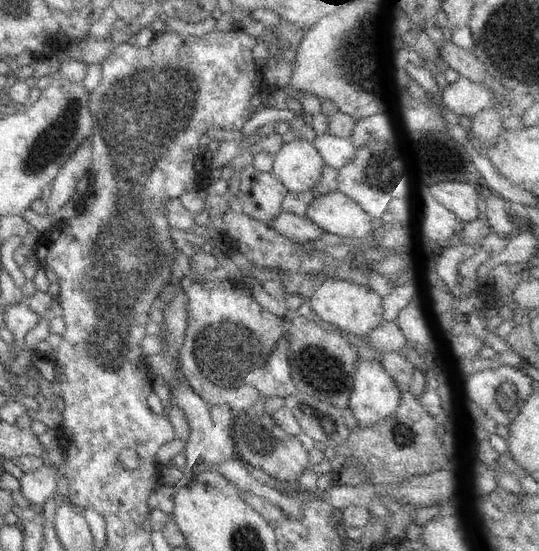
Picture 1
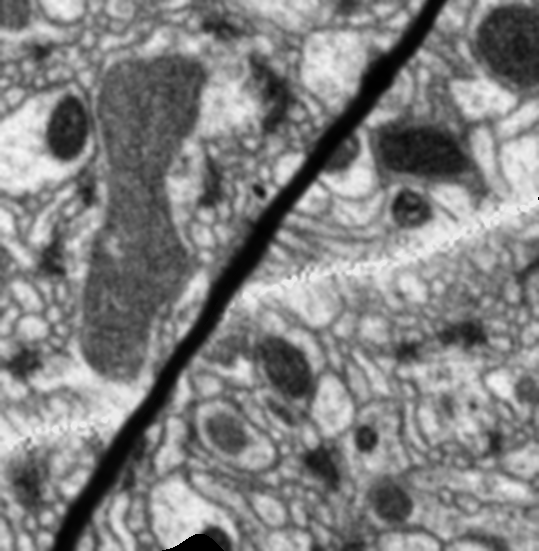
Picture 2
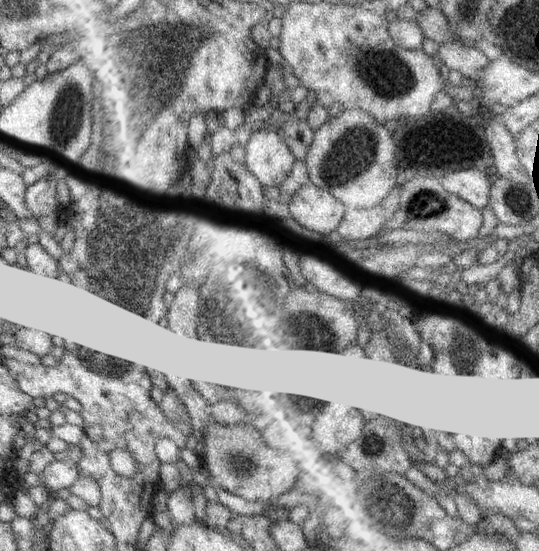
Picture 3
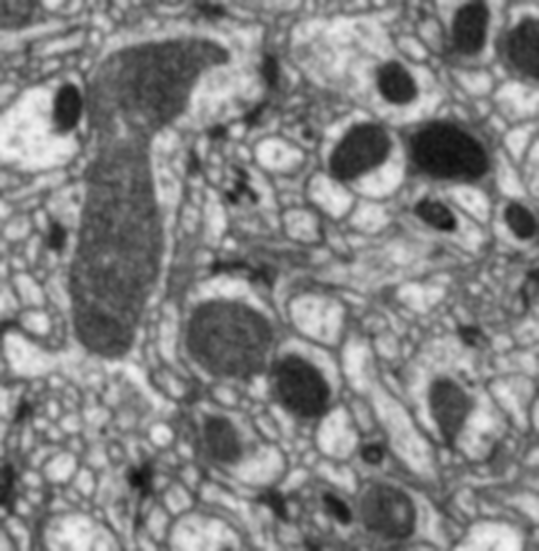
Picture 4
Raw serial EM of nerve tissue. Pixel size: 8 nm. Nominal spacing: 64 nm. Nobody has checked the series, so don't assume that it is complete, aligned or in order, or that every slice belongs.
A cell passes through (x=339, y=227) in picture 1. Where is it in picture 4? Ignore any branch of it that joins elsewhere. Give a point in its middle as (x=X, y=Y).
(x=325, y=194)

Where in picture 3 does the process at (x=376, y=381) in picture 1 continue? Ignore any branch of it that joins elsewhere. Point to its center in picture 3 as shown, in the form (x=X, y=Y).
(x=338, y=425)

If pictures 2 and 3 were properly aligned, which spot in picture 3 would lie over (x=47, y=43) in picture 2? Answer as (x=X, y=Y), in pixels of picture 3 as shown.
(x=54, y=29)

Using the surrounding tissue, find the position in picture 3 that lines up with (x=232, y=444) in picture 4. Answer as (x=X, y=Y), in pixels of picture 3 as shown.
(x=236, y=459)

